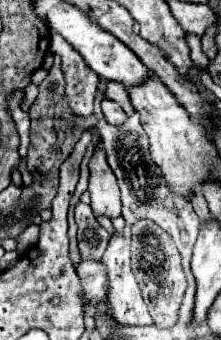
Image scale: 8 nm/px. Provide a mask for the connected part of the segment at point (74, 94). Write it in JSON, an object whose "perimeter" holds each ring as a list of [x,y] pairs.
{"perimeter":[[[51,36],[51,52],[61,56],[61,70],[65,76],[65,100],[69,108],[79,118],[89,118],[93,114],[95,90],[99,76],[83,62],[81,54],[61,36]]]}

